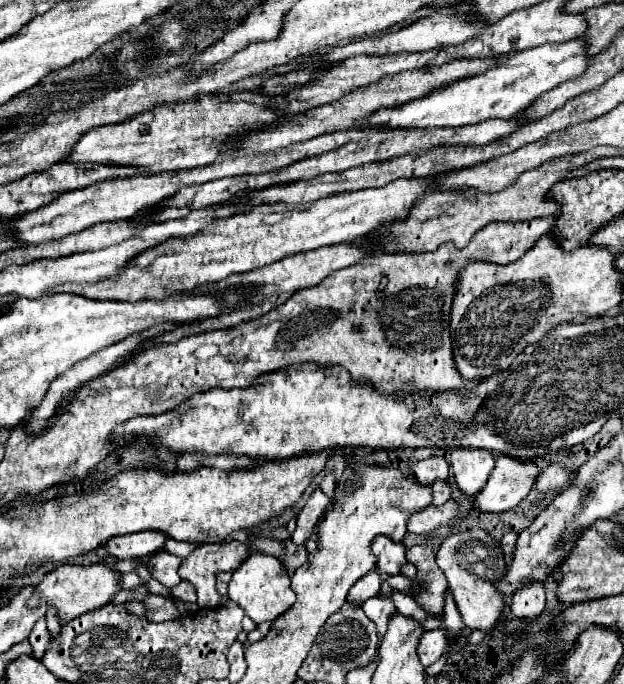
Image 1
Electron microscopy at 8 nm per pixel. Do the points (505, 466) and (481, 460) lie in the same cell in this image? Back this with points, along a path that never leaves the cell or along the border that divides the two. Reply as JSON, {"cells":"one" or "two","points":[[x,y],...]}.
{"cells":"two","points":[[473,496],[480,493],[488,482],[490,473],[495,467],[496,455]]}

